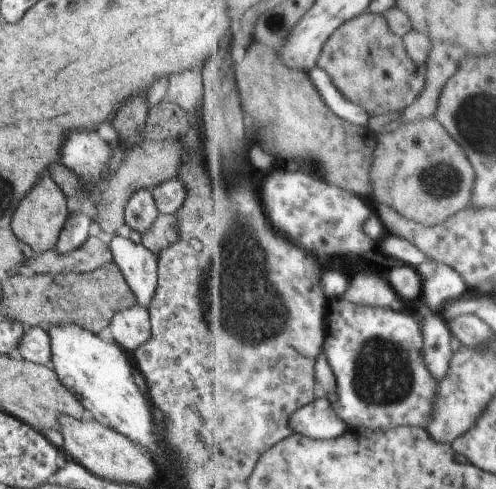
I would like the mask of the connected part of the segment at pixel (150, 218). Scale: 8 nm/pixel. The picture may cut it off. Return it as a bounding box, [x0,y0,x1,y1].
[123,188,158,234]

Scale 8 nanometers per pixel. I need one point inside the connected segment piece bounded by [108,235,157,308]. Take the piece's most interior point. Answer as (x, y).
(137, 264)

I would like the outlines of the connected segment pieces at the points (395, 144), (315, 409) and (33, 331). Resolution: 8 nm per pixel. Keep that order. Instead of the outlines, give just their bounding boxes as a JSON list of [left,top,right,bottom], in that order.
[[371,118,476,226],[291,396,352,440],[15,325,51,367]]

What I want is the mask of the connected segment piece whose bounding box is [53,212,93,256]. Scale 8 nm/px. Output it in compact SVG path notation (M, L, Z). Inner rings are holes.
M67 212L65 224L59 230L58 239L53 249L57 251L57 254L63 256L63 254L79 248L90 236L89 228L92 223L89 213Z

